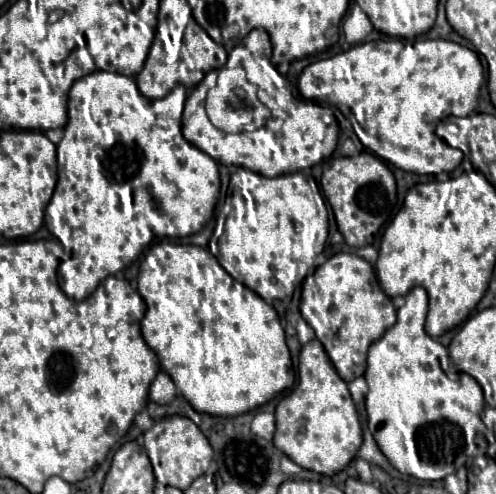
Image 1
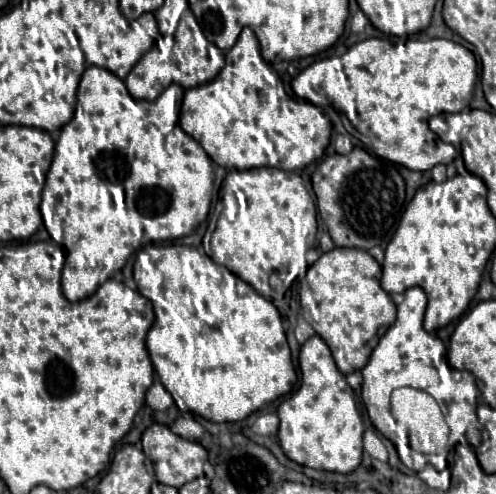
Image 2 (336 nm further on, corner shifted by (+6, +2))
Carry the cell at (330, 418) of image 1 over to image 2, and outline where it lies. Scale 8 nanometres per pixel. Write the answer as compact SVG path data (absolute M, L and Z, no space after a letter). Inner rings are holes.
M318 335L310 337L302 345L298 362L302 371L302 385L278 407L280 447L288 459L304 467L350 473L362 461L364 433L364 425L354 401L354 391L346 383L346 377L338 371L328 345Z

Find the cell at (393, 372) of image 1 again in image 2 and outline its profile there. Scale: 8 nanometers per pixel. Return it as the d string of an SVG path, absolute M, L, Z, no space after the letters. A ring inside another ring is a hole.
M410 287L404 293L404 301L398 305L396 323L384 333L380 343L370 355L368 365L362 369L364 381L361 387L363 405L368 411L372 425L390 441L396 441L396 421L390 413L390 393L398 387L414 387L428 391L444 413L446 425L450 427L450 445L466 441L466 431L476 419L478 387L476 379L468 371L458 371L446 361L446 347L433 333L424 331L422 319L426 311L426 293L420 287Z

